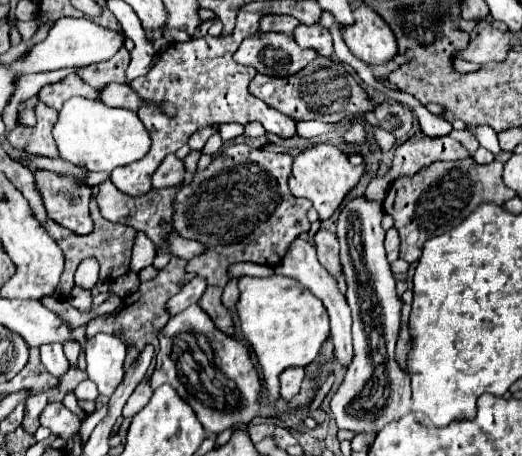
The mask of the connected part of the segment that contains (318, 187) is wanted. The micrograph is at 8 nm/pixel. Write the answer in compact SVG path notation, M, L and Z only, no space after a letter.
M320 143L310 149L304 149L296 159L292 167L292 175L288 179L290 193L296 197L306 197L312 201L314 209L320 213L320 219L330 219L334 211L340 207L344 197L356 187L364 173L364 167L354 167L350 165L348 157L334 145L330 143Z

